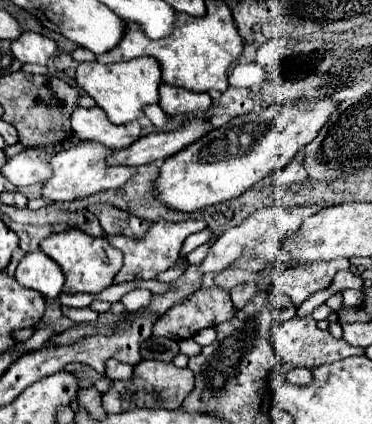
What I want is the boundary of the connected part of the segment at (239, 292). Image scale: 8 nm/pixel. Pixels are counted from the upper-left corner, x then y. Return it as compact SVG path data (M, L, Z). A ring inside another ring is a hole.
M246 282L246 284L240 284L240 286L230 290L232 302L234 302L236 308L242 308L256 292L258 292L258 284L254 284L254 282Z

